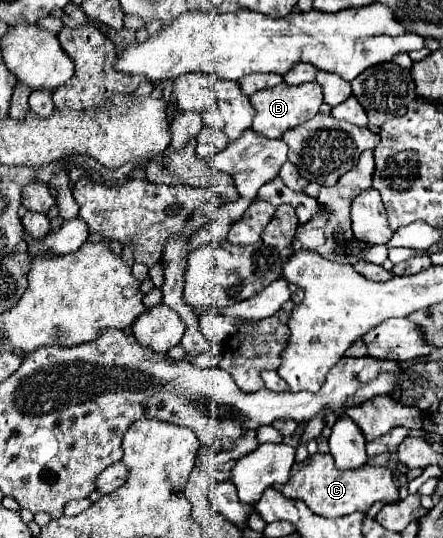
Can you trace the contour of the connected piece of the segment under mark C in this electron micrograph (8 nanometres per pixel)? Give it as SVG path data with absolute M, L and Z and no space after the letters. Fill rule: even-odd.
M312 454L304 462L292 466L290 480L280 488L286 498L302 500L314 514L324 518L338 518L352 512L368 512L368 508L378 500L396 502L398 490L392 480L392 472L384 466L360 466L354 470L338 470L330 454Z

